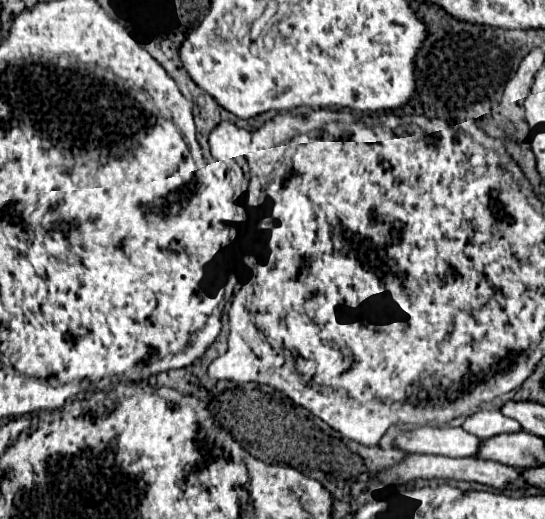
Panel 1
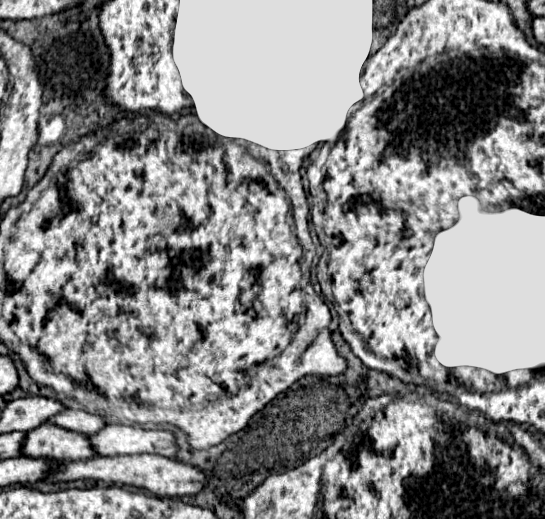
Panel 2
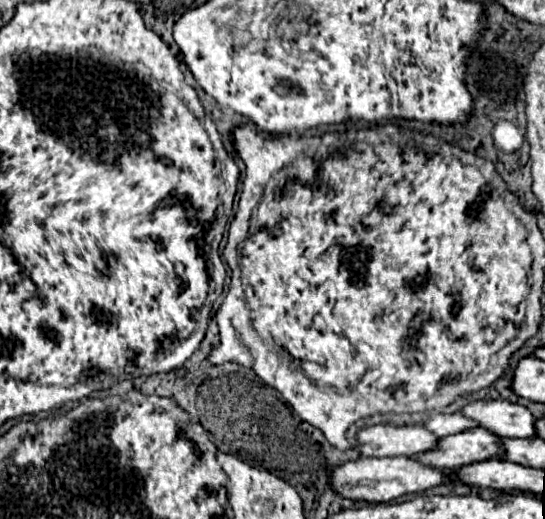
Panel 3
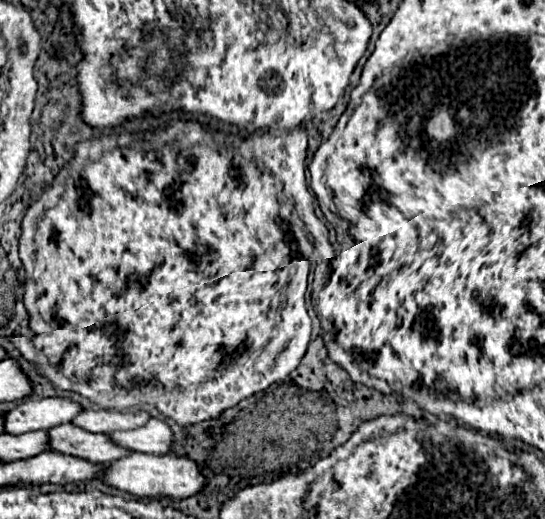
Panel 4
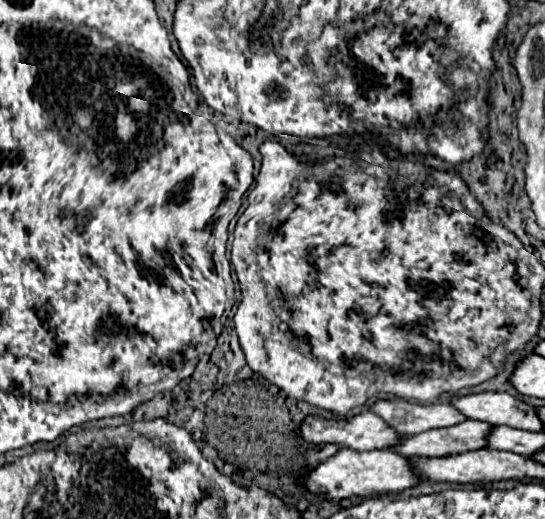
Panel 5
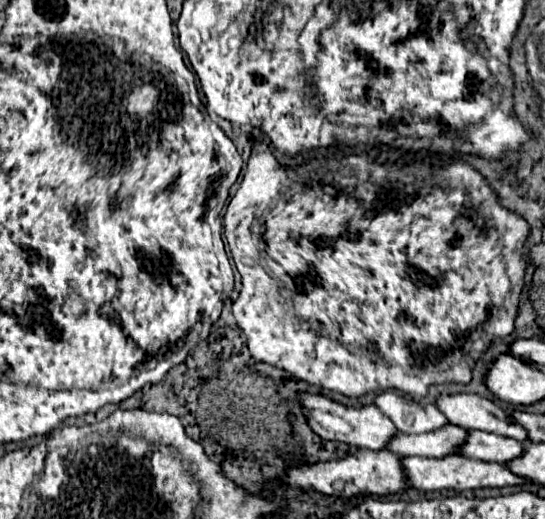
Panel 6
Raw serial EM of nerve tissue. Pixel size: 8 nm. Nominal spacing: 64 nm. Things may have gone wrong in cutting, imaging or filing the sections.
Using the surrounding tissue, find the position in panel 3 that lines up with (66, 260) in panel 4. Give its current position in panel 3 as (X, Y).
(492, 266)

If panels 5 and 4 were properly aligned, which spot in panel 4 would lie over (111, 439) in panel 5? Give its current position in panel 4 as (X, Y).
(441, 443)

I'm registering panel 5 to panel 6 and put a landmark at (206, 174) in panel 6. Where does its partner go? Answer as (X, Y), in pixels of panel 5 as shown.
(215, 180)

